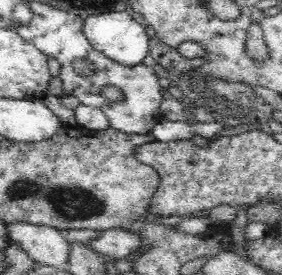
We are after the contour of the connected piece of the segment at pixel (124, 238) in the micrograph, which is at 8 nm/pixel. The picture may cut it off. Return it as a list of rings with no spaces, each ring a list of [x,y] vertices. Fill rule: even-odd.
[[[122,229],[100,230],[97,236],[83,243],[102,256],[119,259],[128,256],[138,248],[139,236]]]

